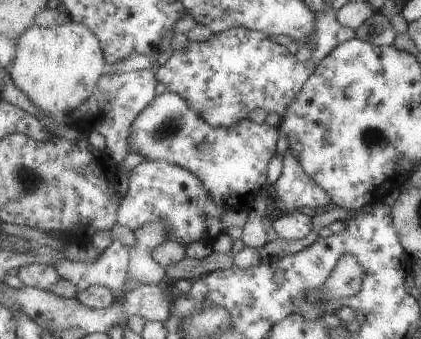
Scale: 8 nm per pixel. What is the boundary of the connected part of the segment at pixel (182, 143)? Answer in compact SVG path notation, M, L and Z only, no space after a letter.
M170 90L160 94L151 106L140 115L132 127L131 153L138 153L144 159L164 160L190 169L204 180L204 185L211 191L212 197L222 205L231 209L228 199L239 199L240 205L248 206L252 199L265 192L264 187L268 185L268 167L272 159L278 154L278 141L280 141L280 129L268 125L268 123L256 123L251 118L242 119L234 127L214 127L208 123L199 112L184 99L182 95Z

